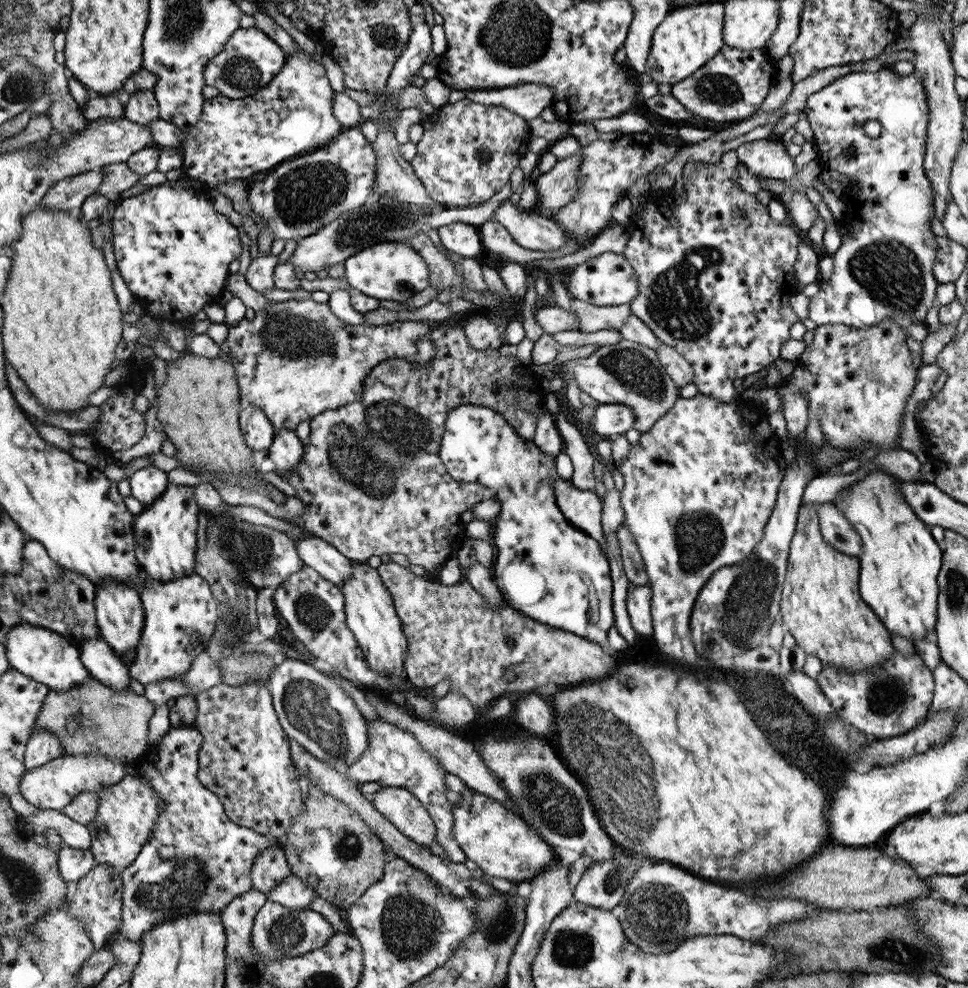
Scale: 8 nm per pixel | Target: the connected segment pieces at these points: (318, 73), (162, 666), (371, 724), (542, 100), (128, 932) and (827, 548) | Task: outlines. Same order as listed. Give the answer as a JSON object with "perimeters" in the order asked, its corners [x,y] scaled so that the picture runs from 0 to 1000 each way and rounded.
{"perimeters":[[[[306,45],[306,50],[300,54],[286,78],[265,96],[252,100],[238,100],[225,96],[213,103],[207,123],[198,133],[192,135],[187,148],[189,153],[187,170],[192,178],[210,182],[221,190],[231,182],[254,182],[268,174],[278,174],[295,163],[321,155],[324,151],[344,144],[351,137],[352,122],[344,113],[346,93],[341,89],[335,68],[326,64],[322,56]]],[[[201,579],[198,583],[174,588],[152,584],[149,596],[144,599],[150,614],[150,636],[140,656],[140,668],[133,674],[133,684],[148,694],[165,687],[182,687],[184,683],[192,682],[200,667],[213,657],[213,650],[228,626],[219,593]]],[[[390,727],[386,730],[380,730],[380,758],[370,768],[370,771],[362,775],[362,779],[357,780],[357,785],[363,791],[369,790],[374,794],[376,791],[394,791],[396,796],[418,797],[423,800],[444,823],[450,837],[450,852],[459,858],[461,869],[477,874],[481,872],[482,866],[474,857],[473,852],[469,848],[469,824],[467,824],[467,814],[460,804],[461,800],[461,779],[457,777],[455,771],[450,771],[434,753],[432,749],[407,735],[395,730]]],[[[542,84],[535,88],[479,92],[481,99],[496,105],[510,105],[527,110],[544,122],[558,117],[564,107],[570,106],[571,90],[563,86]]],[[[200,735],[177,736],[167,748],[151,756],[151,767],[138,771],[136,784],[162,800],[167,808],[167,816],[157,848],[147,857],[138,872],[126,879],[126,891],[130,891],[130,931],[126,931],[125,945],[134,952],[145,953],[151,943],[169,931],[200,923],[227,924],[246,907],[260,901],[260,883],[267,864],[286,852],[285,847],[276,847],[239,830],[224,803],[208,793],[204,781],[208,777],[207,759],[210,751],[209,742]]],[[[837,508],[826,513],[823,530],[813,565],[813,581],[807,599],[806,623],[810,635],[820,644],[821,649],[831,657],[833,664],[845,663],[850,675],[864,675],[878,681],[888,681],[903,677],[915,667],[919,667],[924,655],[920,642],[911,628],[897,614],[887,598],[887,565],[875,563],[849,546],[845,508]]]]}

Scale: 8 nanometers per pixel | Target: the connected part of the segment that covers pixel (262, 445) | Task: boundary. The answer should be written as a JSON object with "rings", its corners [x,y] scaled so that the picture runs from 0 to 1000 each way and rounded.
{"rings":[[[254,411],[249,413],[249,434],[260,455],[277,459],[284,443],[283,431],[277,426],[273,416]]]}

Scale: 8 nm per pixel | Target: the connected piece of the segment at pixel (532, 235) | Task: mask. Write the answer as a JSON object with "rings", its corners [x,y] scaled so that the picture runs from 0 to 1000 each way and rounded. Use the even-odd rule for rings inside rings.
{"rings":[[[520,202],[508,215],[508,220],[525,233],[533,246],[544,253],[576,253],[589,243],[572,223],[551,214],[537,214],[532,202]]]}

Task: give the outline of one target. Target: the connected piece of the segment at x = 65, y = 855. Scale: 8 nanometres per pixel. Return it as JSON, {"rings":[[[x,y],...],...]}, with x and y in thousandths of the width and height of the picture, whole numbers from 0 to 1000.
{"rings":[[[65,853],[60,862],[60,879],[67,892],[81,893],[99,878],[100,871],[93,859],[74,858]]]}

